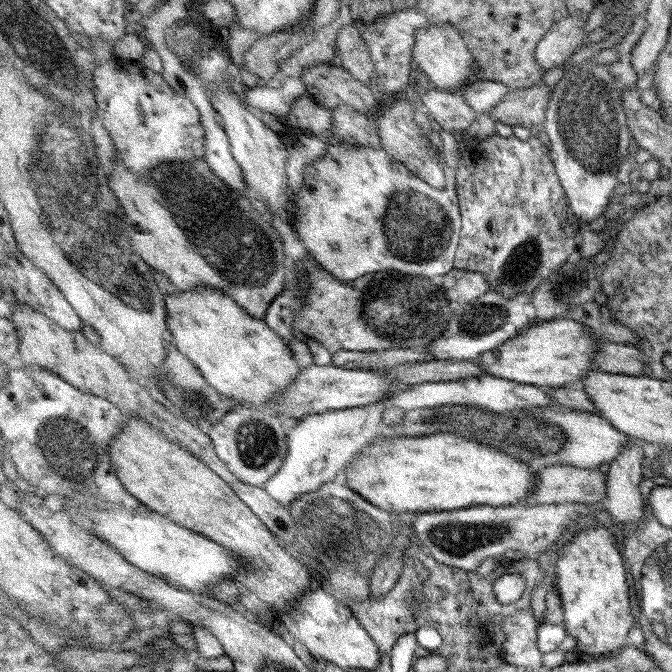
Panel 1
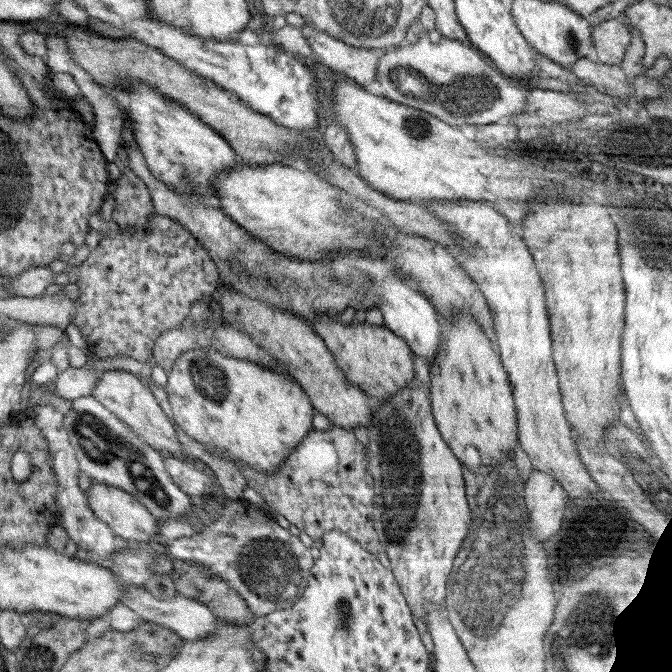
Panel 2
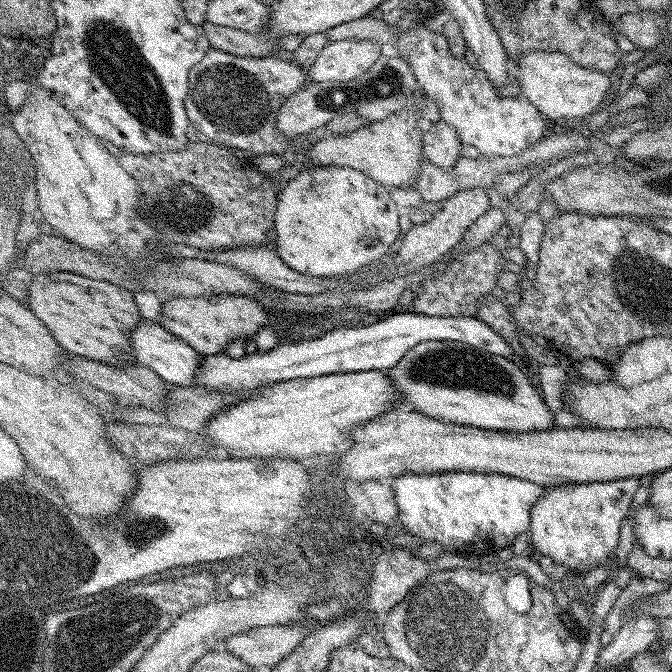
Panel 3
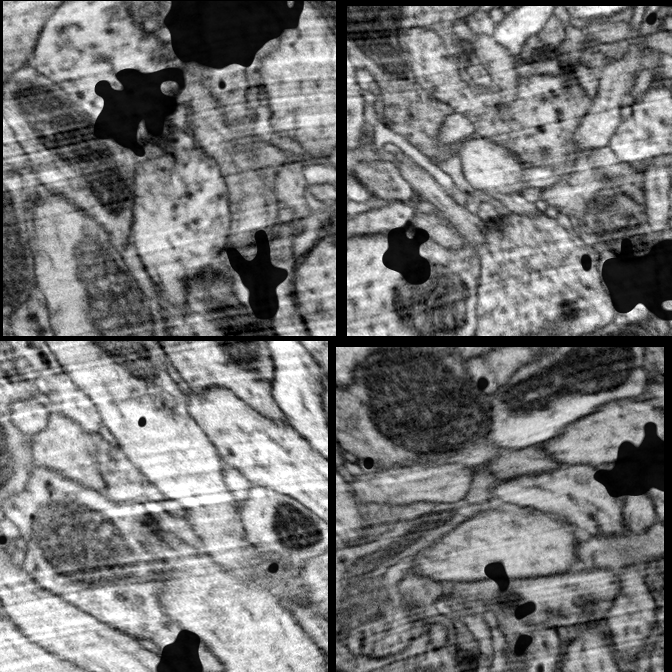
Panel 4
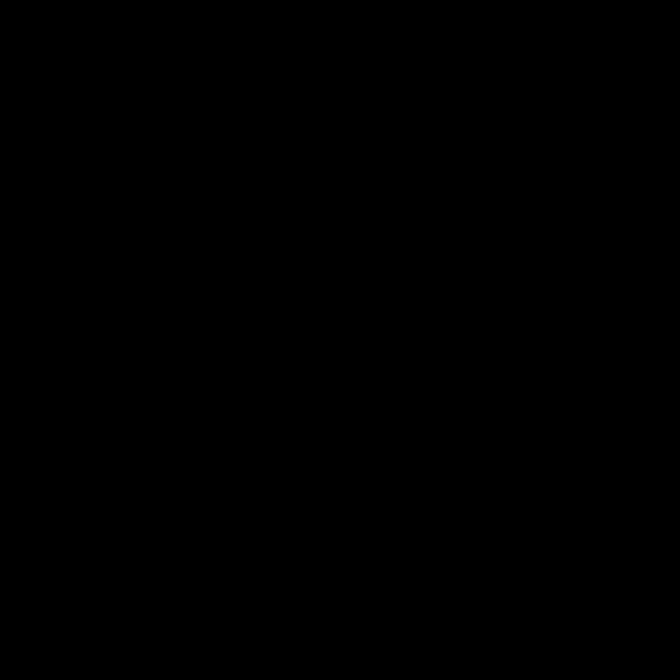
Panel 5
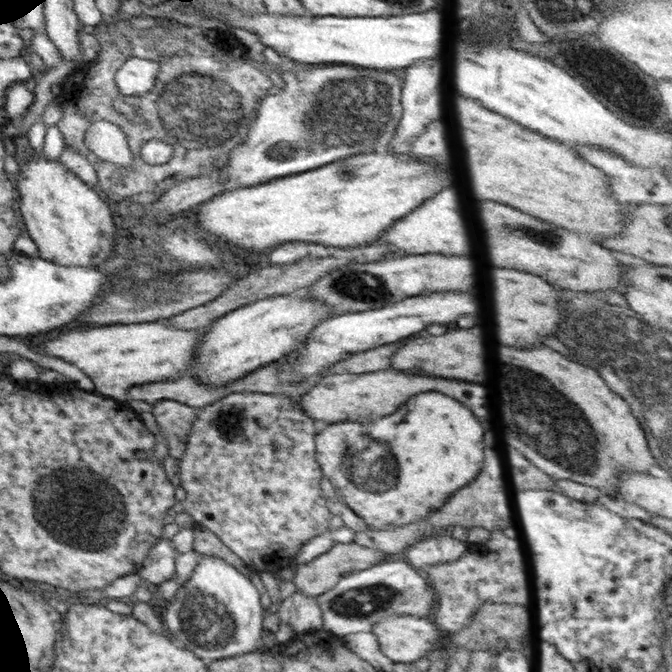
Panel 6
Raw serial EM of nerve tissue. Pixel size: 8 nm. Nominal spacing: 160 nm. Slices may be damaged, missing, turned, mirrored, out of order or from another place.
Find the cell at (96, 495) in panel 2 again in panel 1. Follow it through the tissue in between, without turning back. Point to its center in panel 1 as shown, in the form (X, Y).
(442, 53)

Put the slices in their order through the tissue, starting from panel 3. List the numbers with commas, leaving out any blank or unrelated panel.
3, 2, 6, 1, 4

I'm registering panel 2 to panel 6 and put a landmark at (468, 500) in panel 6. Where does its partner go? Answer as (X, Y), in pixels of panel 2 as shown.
(264, 465)

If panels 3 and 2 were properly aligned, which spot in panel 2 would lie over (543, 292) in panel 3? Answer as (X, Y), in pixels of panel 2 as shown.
(86, 230)

